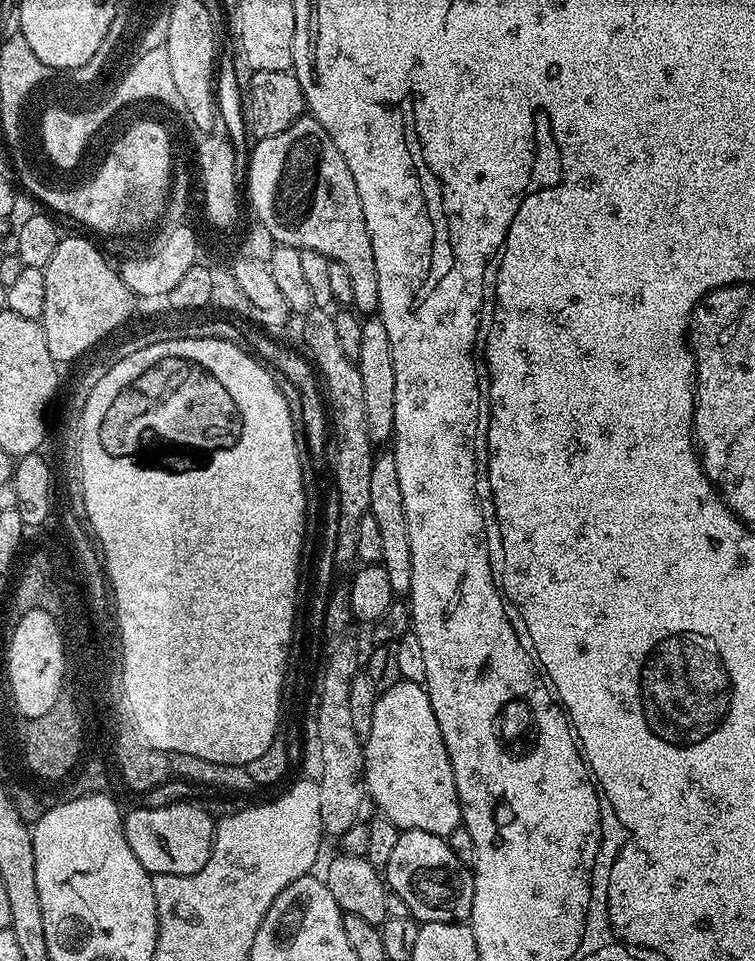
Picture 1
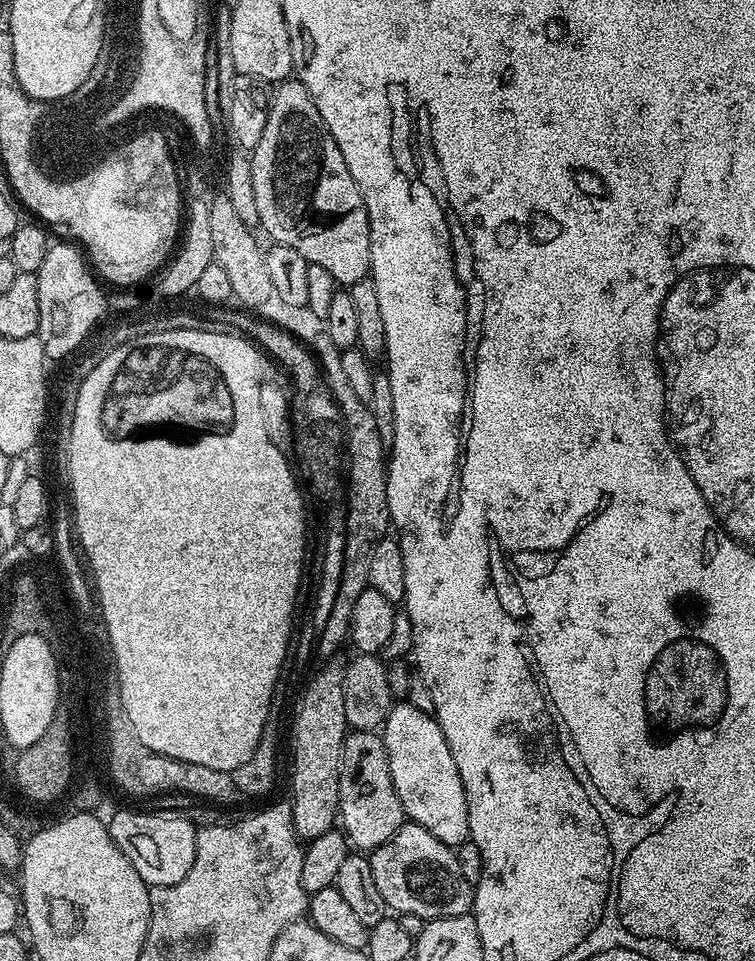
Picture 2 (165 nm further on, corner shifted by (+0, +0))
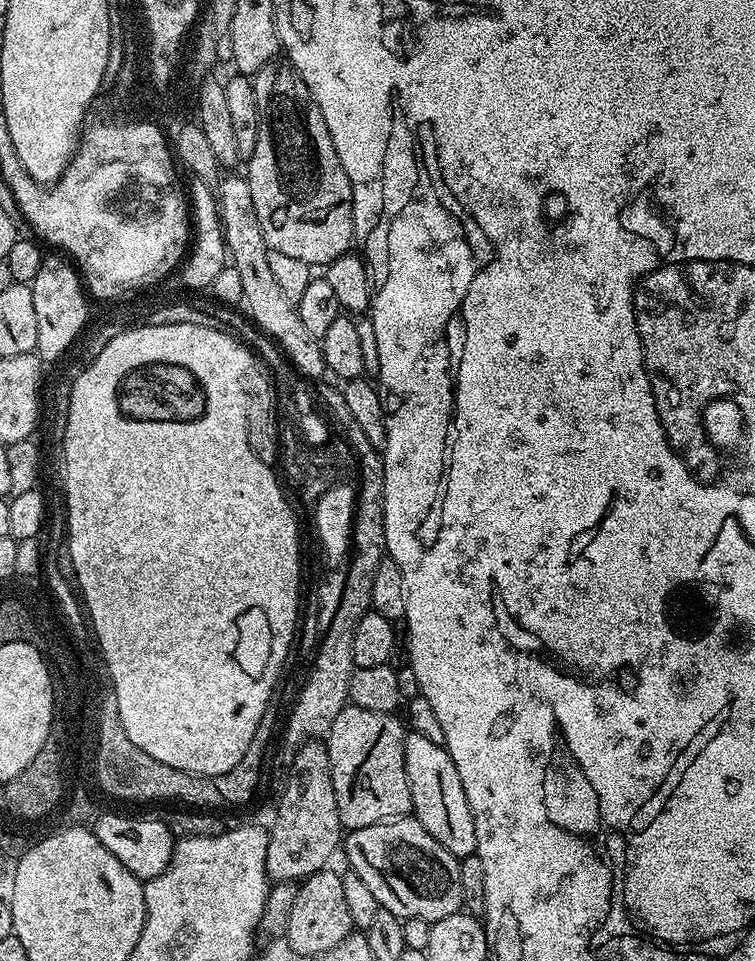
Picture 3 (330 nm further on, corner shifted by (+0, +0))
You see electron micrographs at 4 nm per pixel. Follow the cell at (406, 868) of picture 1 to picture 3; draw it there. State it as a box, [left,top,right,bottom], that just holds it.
[342,818,462,920]

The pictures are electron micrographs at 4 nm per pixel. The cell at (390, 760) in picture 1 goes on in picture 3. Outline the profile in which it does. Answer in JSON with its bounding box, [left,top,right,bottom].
[404,731,476,858]

